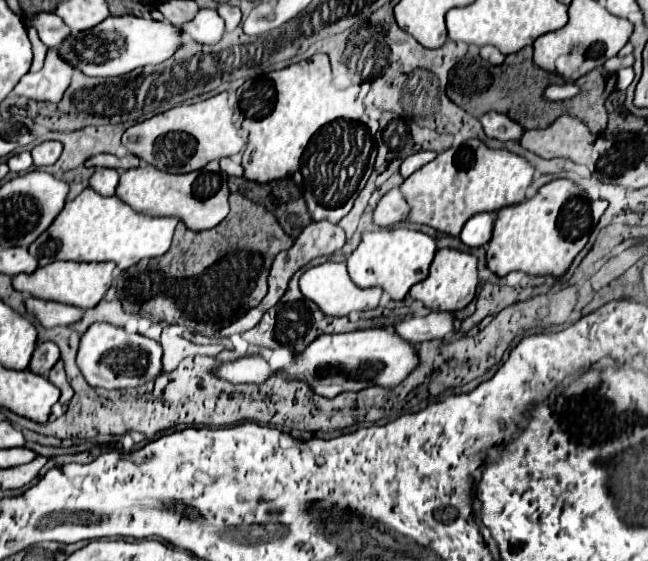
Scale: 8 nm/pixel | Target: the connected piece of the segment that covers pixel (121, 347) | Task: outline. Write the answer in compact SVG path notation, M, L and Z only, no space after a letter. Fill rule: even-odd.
M95 323L87 333L81 337L79 353L77 353L77 365L83 373L83 377L89 381L91 387L103 387L103 389L127 389L127 387L141 387L147 381L155 379L163 373L163 349L157 341L127 333L125 329L113 327L109 323Z

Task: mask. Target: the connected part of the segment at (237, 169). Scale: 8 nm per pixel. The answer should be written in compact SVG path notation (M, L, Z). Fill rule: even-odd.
M233 155L233 157L225 157L219 161L221 163L221 169L229 175L237 175L241 177L243 175L243 165L241 165L241 155Z

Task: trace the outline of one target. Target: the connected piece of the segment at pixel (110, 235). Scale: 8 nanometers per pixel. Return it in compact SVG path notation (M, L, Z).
M85 189L77 199L67 201L51 229L33 243L33 255L41 267L53 261L113 261L119 271L125 271L141 259L165 255L171 247L177 223L179 219L175 217L143 215L115 195L105 197L93 189Z

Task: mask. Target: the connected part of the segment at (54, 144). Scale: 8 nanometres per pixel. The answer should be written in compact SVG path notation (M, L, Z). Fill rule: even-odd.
M45 141L37 147L33 147L31 155L33 155L33 165L35 167L43 167L43 165L53 165L59 155L61 155L63 145L59 141Z

